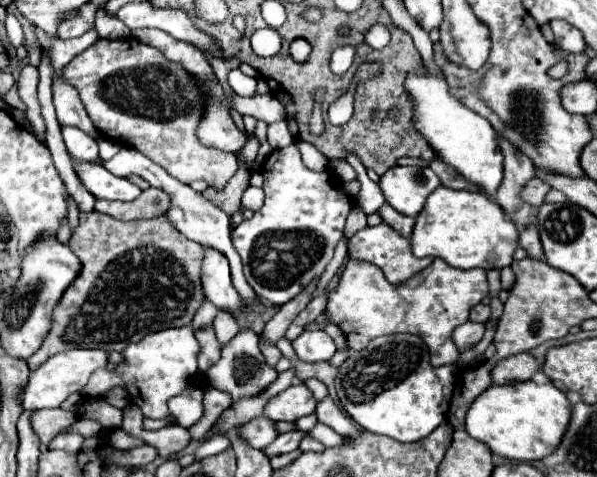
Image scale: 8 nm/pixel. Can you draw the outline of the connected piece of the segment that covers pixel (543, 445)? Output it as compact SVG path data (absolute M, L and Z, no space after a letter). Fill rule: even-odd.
M533 381L493 385L483 391L467 411L467 433L477 441L483 441L491 453L513 459L513 461L535 461L551 455L571 421L571 403L565 393L551 381L537 385Z

